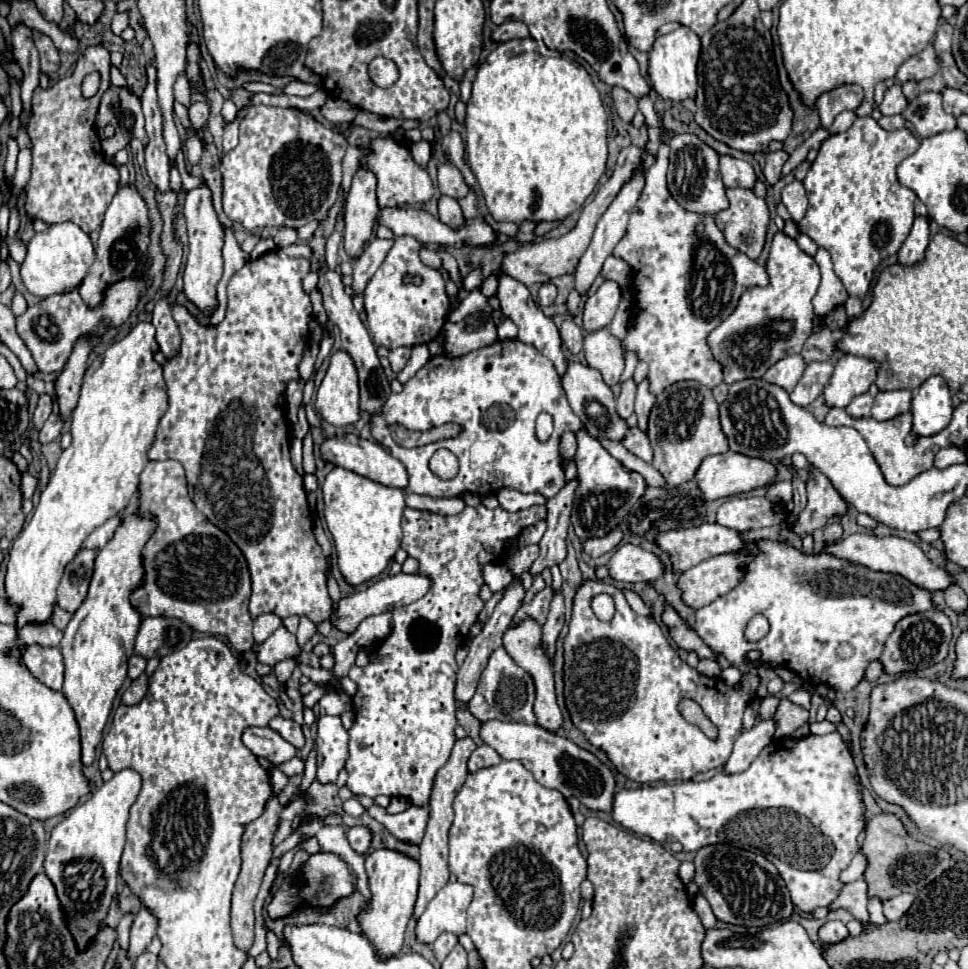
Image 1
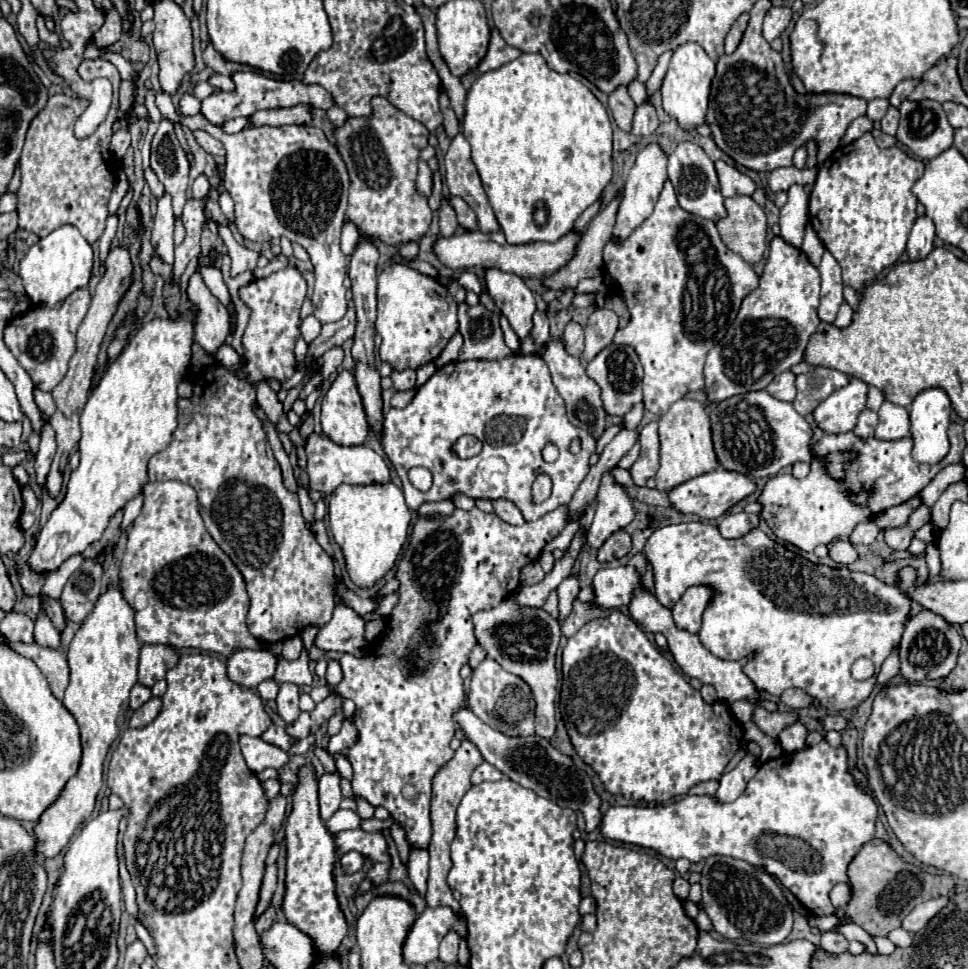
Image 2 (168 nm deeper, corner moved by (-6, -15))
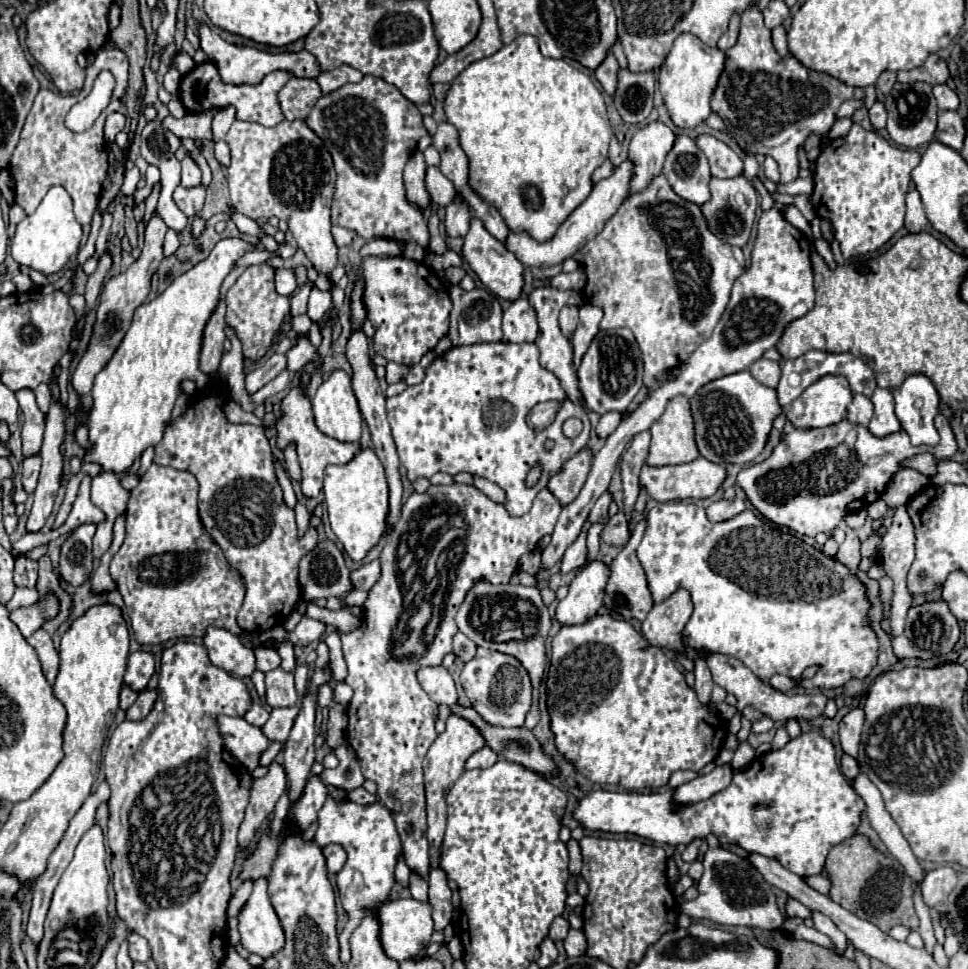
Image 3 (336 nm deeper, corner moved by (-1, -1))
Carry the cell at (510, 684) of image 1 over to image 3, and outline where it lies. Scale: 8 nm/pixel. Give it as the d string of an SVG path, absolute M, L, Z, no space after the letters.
M477 648L473 660L463 666L461 684L471 706L493 726L515 728L523 726L525 716L531 708L531 680L523 664L509 654L501 654L497 650Z

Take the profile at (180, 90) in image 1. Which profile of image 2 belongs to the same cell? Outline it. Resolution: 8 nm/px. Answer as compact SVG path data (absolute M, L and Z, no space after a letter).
M194 130L194 138L196 138L196 142L208 152L208 154L214 154L214 156L224 156L226 152L224 152L224 146L220 144L220 140L214 140L208 132L204 132L204 130Z

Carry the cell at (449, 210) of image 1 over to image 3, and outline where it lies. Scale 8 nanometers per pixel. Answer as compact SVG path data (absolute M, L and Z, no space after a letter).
M429 166L427 168L427 176L425 176L425 186L427 186L427 192L431 194L431 200L437 204L437 206L447 206L453 202L455 198L455 186L451 180L447 180L441 170L437 166Z

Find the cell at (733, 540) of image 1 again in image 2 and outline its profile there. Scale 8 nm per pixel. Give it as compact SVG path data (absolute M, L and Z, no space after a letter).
M688 522L688 524L674 524L674 526L664 526L664 528L658 528L648 540L646 540L646 546L644 546L644 554L648 558L648 562L652 564L654 568L654 580L656 580L656 598L660 600L662 606L666 608L672 608L680 596L686 592L686 588L690 586L696 586L696 584L708 584L716 590L716 596L710 600L706 612L704 612L704 618L702 618L702 630L700 630L700 642L718 658L722 660L740 660L742 656L746 654L752 654L756 652L758 656L754 656L752 662L748 662L744 666L744 674L756 684L758 690L764 690L772 696L780 696L786 688L802 688L806 694L810 694L814 700L818 700L824 708L828 710L850 710L850 708L856 708L860 702L864 702L872 688L874 688L874 682L876 682L876 674L868 680L854 680L852 674L850 674L850 668L852 664L858 660L858 658L870 658L876 666L876 670L880 670L882 662L896 650L900 638L902 638L902 630L904 626L908 624L910 620L910 612L912 612L912 600L900 592L896 586L890 586L882 580L878 580L876 576L870 576L866 572L854 572L854 570L848 570L846 566L840 566L840 568L830 568L830 566L816 566L808 560L804 560L800 554L794 554L790 550L786 550L782 544L770 540L760 528L752 530L750 534L742 536L742 538L736 538L736 540L726 540L722 538L722 534L718 532L716 526L712 524L702 524L702 522Z

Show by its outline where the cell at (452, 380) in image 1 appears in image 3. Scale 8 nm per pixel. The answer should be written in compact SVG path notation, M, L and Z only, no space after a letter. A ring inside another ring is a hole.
M509 342L455 346L447 350L427 368L421 384L387 398L387 420L409 480L419 476L431 478L435 472L469 472L489 478L505 490L511 516L529 512L533 498L547 486L549 476L559 472L565 460L587 446L591 432L587 412L579 404L573 404L561 388L559 378L539 364L537 346ZM553 398L563 400L555 422L547 430L531 430L525 422L527 412L537 402ZM503 414L509 418L501 420ZM571 416L577 416L585 424L577 438L565 438L561 432L563 422ZM547 438L555 440L555 448L549 452L543 448ZM537 464L541 466L541 478L529 488L525 478Z

